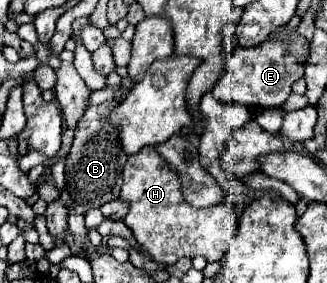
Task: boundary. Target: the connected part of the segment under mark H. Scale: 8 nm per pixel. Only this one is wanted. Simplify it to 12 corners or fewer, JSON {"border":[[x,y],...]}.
{"border":[[155,147],[127,159],[123,219],[155,261],[219,261],[229,205],[193,209]]}

